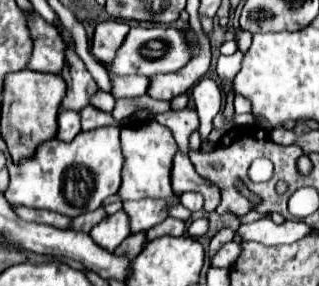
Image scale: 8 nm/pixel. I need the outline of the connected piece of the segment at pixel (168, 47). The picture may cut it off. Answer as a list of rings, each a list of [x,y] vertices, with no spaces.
[[[153,26],[153,28],[131,28],[115,60],[109,64],[117,74],[141,74],[153,76],[159,72],[177,72],[191,60],[191,44],[187,44],[185,30],[175,26]]]

